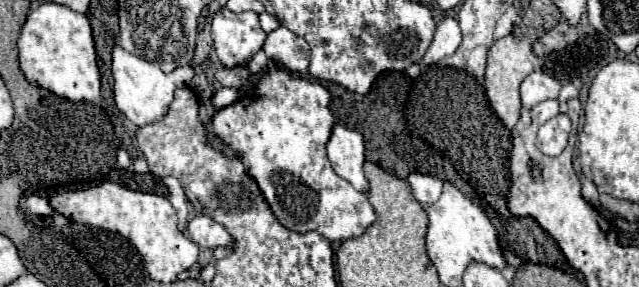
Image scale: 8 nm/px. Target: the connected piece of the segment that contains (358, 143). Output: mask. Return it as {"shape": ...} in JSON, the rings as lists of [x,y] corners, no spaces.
{"shape":[[[335,123],[329,143],[327,143],[327,155],[339,177],[349,181],[357,191],[369,189],[369,183],[363,173],[365,143],[359,131],[351,131]]]}

